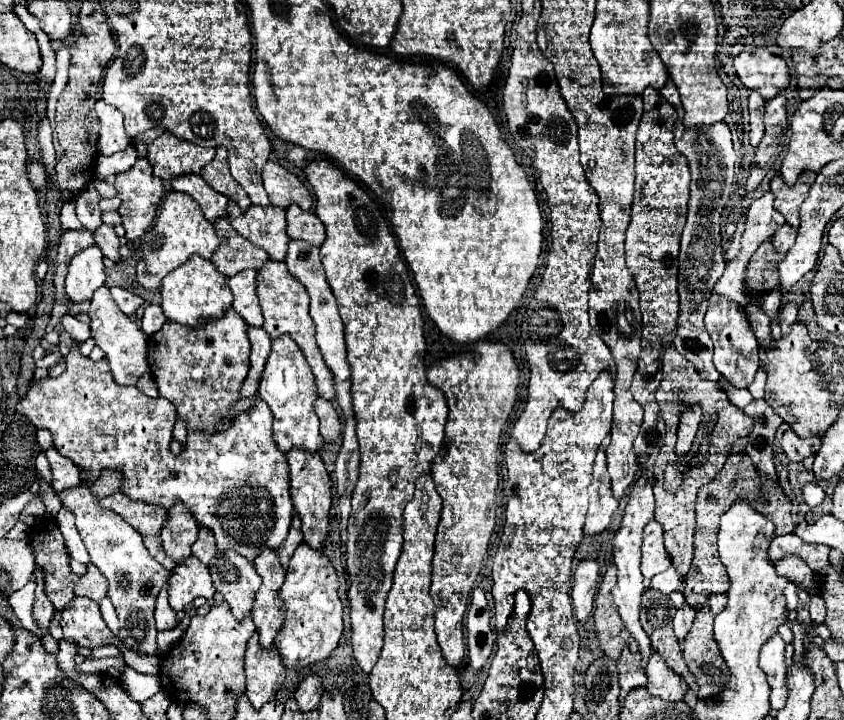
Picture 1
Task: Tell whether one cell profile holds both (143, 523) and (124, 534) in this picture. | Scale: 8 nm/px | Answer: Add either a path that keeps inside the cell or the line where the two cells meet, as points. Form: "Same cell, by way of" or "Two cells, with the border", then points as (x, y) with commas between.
Two cells, with the border (99, 504), (100, 507), (111, 509), (114, 513), (121, 515), (126, 523), (134, 527), (142, 536), (144, 545), (150, 552), (150, 555), (158, 561)

